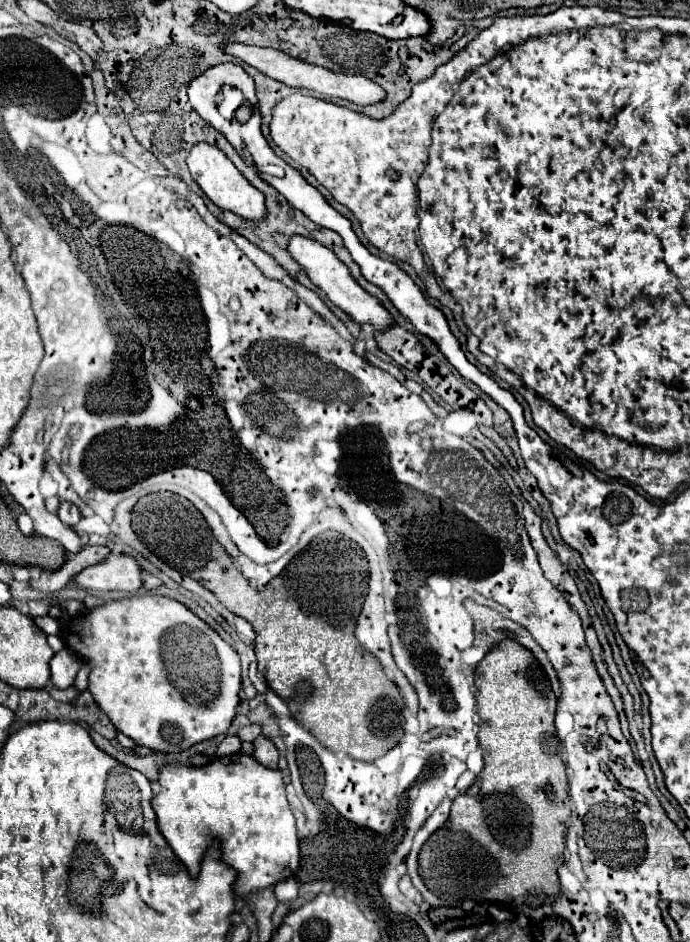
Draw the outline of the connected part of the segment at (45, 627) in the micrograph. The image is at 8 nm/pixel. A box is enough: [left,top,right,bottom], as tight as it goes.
[34,616,60,634]

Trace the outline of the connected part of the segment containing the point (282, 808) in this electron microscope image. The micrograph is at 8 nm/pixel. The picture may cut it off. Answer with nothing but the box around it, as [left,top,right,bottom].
[152,756,300,896]

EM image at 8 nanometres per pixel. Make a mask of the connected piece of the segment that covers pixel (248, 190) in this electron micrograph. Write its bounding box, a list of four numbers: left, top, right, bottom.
[188,142,266,220]

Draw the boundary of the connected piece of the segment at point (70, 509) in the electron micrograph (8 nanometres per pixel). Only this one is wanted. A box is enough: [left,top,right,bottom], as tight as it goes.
[58,502,82,526]

